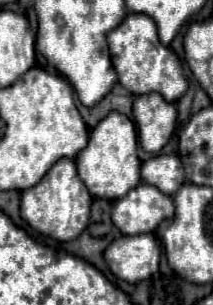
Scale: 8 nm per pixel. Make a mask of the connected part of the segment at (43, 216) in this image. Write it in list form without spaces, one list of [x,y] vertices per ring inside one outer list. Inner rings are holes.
[[[63,158],[51,166],[51,170],[43,176],[39,184],[21,192],[21,216],[33,230],[45,236],[51,236],[59,242],[67,242],[77,238],[85,230],[89,222],[91,202],[93,202],[93,196],[79,180],[75,162],[71,158]]]

